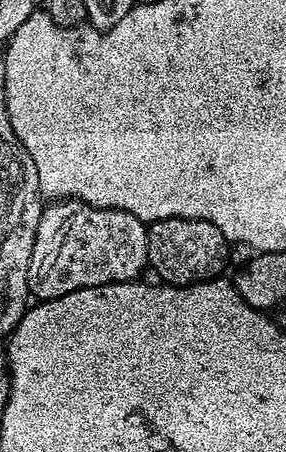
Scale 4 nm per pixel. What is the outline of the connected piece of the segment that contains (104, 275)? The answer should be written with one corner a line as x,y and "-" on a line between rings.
74,199
64,200
56,209
48,208
39,223
37,239
33,247
33,259
29,263
30,296
39,301
52,301
85,287
116,285
122,281
135,281
148,268
147,225
142,219
119,209
98,209

